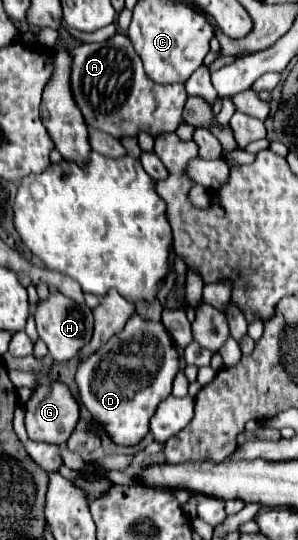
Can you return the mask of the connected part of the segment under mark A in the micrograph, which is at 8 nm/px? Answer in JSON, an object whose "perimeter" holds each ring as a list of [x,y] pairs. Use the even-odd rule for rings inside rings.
{"perimeter":[[[117,33],[103,43],[77,45],[69,49],[69,55],[71,93],[89,127],[107,131],[115,139],[137,137],[141,131],[157,137],[175,131],[183,121],[183,105],[187,101],[185,87],[179,83],[159,85],[149,79],[127,35]],[[169,121],[175,121],[175,127],[169,129]]]}

